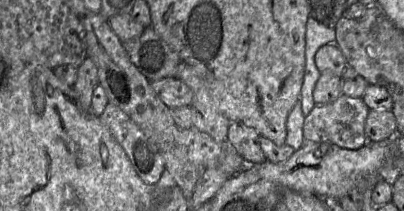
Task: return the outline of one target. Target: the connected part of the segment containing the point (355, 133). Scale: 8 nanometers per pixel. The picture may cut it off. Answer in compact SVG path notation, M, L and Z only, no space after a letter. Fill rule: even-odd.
M340 95L335 101L315 104L305 116L303 124L304 141L335 144L345 149L359 149L368 143L365 134L365 120L369 112L362 97Z

